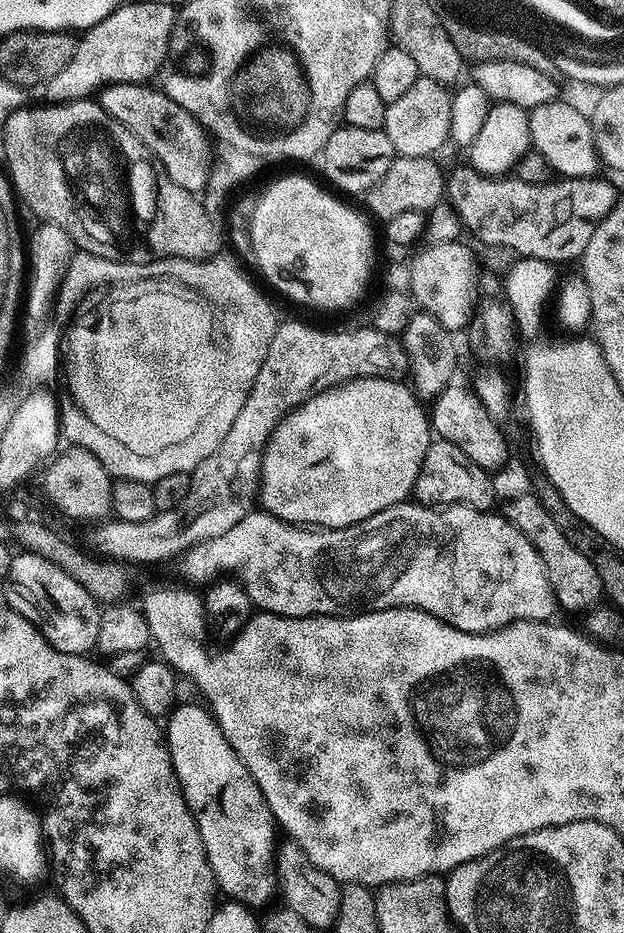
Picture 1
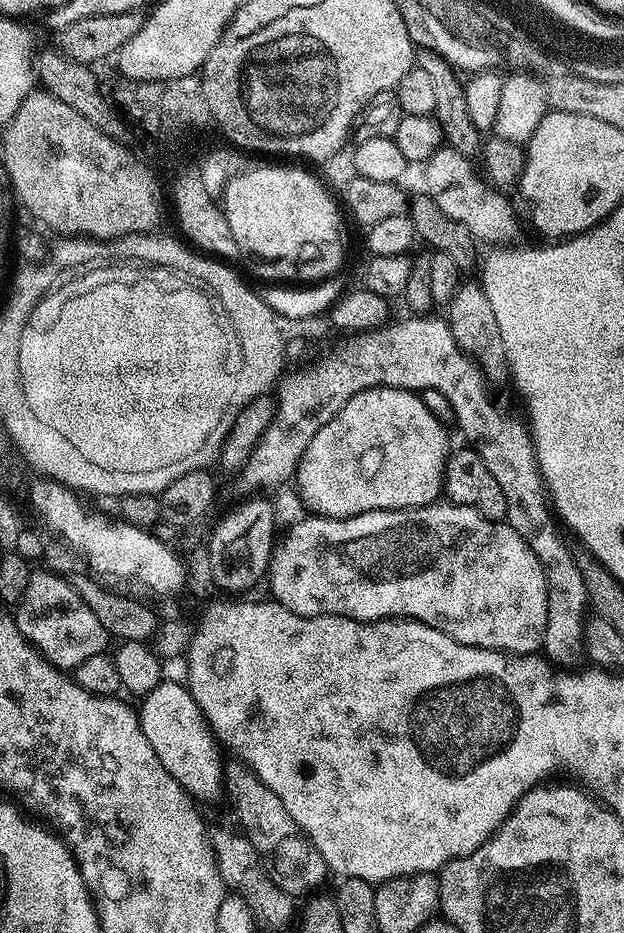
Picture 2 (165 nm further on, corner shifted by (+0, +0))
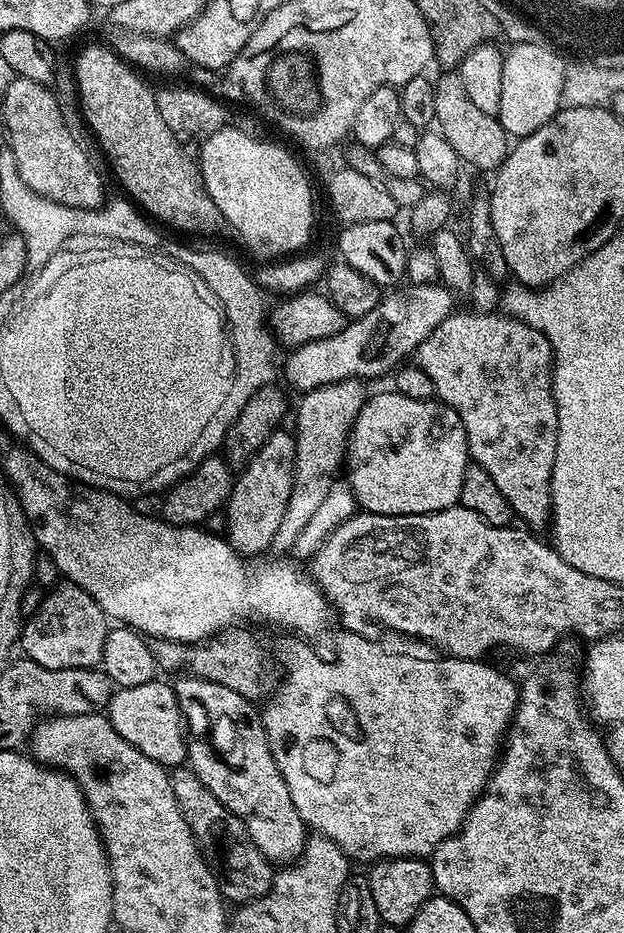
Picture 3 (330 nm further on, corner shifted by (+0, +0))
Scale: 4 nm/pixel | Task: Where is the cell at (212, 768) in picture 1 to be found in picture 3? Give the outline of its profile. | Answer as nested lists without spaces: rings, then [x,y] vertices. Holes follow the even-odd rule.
[[[157,678],[142,686],[116,688],[108,702],[106,715],[114,730],[118,730],[118,734],[122,734],[122,738],[126,738],[130,746],[142,750],[146,758],[171,770],[187,761],[188,749],[176,689],[171,683],[163,684],[162,680]]]

